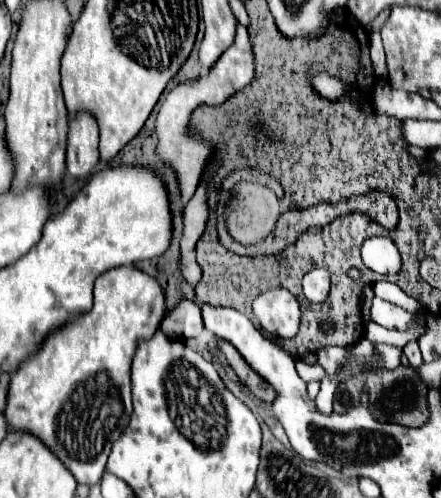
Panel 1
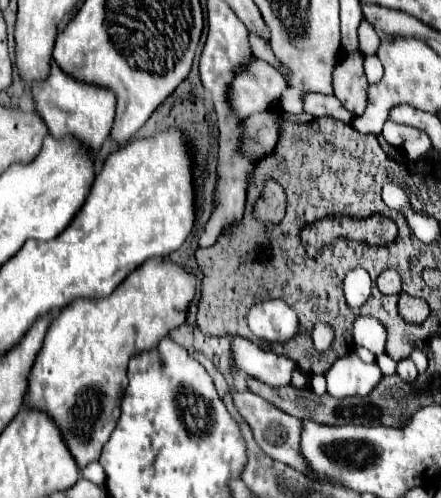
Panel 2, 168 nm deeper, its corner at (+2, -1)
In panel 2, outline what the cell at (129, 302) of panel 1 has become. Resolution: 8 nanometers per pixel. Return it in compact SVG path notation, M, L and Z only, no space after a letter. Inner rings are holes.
M162 257L148 259L146 265L130 273L130 277L122 285L118 285L112 295L102 299L78 299L66 305L50 325L44 345L30 373L28 395L24 399L24 405L46 411L58 423L64 441L80 469L92 461L98 461L100 449L114 431L114 425L120 417L120 399L126 387L126 369L130 357L154 349L164 339L164 329L168 335L172 329L184 325L194 295L196 295L196 277L192 269L176 265Z

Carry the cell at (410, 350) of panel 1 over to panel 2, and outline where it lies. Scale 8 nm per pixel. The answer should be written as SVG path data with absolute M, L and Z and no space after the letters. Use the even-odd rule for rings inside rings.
M402 359L402 361L398 363L398 367L396 367L396 373L398 373L400 379L406 381L406 383L414 383L416 377L418 377L418 371L416 371L412 359Z

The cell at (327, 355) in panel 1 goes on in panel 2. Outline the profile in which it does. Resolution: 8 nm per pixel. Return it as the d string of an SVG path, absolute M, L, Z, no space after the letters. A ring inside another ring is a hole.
M356 353L340 357L326 373L328 393L336 398L366 397L382 379L376 363L362 363Z

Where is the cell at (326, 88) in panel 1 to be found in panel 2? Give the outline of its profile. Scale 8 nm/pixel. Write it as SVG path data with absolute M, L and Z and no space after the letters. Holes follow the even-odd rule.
M250 35L250 43L252 43L252 49L254 49L256 57L260 57L262 61L266 61L266 63L278 67L278 61L274 59L274 53L272 53L272 49L270 49L270 45L268 45L266 41L258 39L256 35Z

